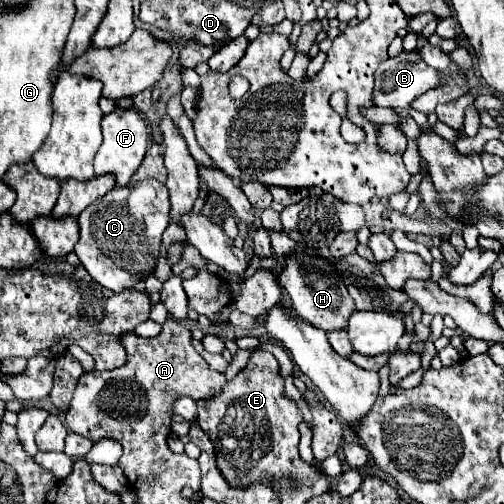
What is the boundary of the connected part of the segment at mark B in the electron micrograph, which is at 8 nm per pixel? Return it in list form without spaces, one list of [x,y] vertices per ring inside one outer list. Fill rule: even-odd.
[[[400,53],[378,67],[374,83],[374,105],[376,107],[404,107],[426,93],[428,89],[440,85],[440,73],[422,63],[412,53]]]

